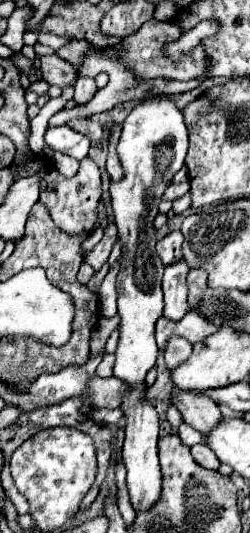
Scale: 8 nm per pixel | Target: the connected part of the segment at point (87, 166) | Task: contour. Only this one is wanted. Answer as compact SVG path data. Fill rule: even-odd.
M36 155L30 159L30 167L26 171L18 171L20 177L30 177L30 175L40 175L40 203L48 209L54 225L68 235L90 235L96 219L98 219L98 203L102 201L102 183L100 183L100 169L98 165L90 159L84 157L80 161L80 169L74 177L64 177L58 173L54 167L54 161L46 155Z

